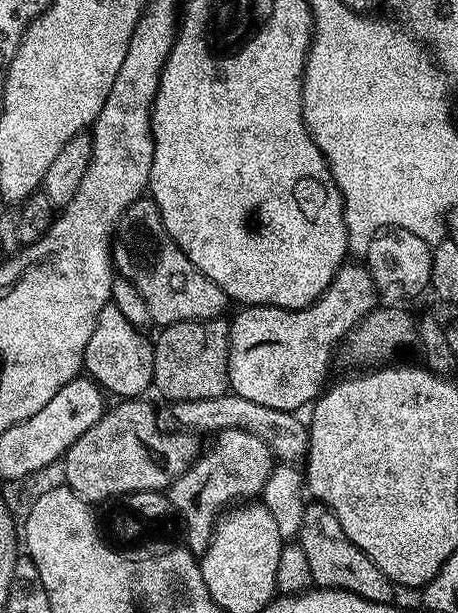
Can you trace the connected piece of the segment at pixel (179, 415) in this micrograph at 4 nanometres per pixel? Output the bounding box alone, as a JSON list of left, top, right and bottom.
[172,391,309,463]

